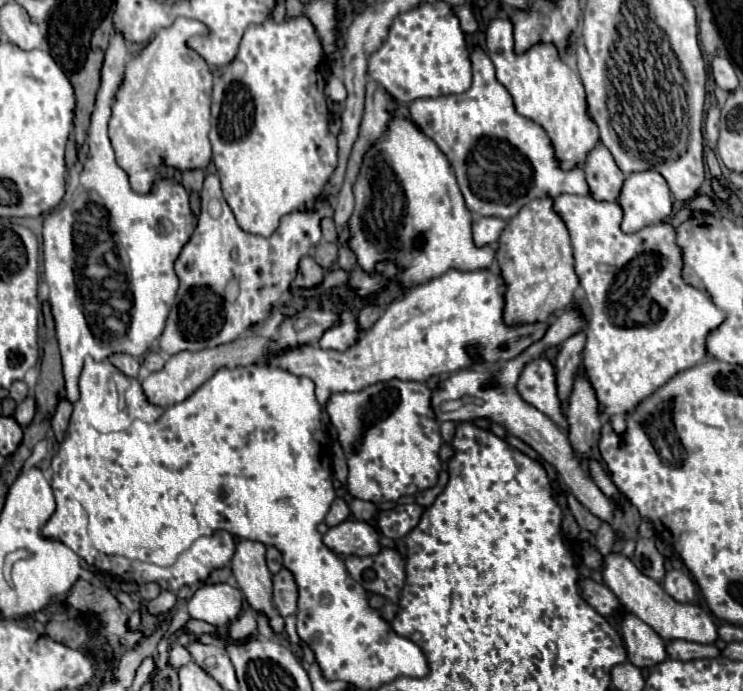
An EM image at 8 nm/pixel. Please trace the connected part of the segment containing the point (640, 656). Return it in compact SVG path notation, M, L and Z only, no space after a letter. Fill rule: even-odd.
M632 613L620 615L620 627L628 649L628 661L638 669L658 665L668 657L664 639L660 639L654 629L650 629L650 625L638 621L638 617Z

